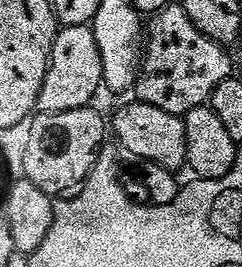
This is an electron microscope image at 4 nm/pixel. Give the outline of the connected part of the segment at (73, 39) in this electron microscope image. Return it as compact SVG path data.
M90 25L84 27L62 27L54 39L50 64L40 89L37 110L51 115L68 113L72 109L89 107L95 102L98 91L103 90L100 49Z

